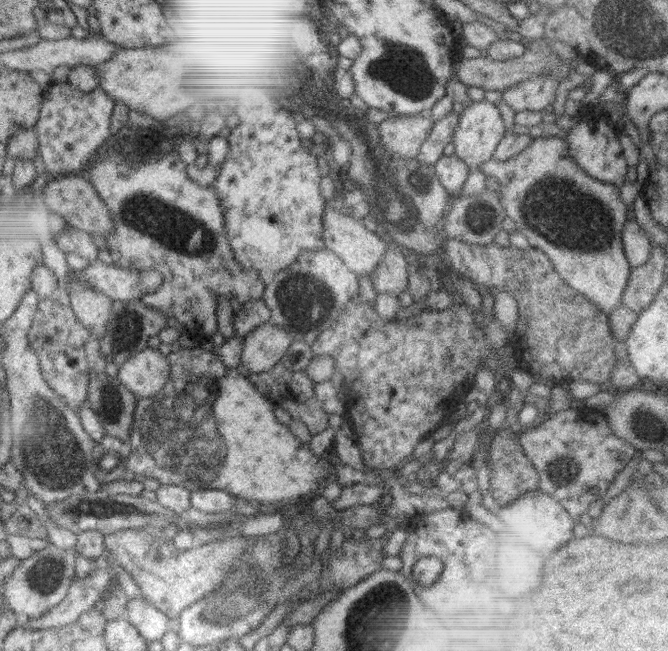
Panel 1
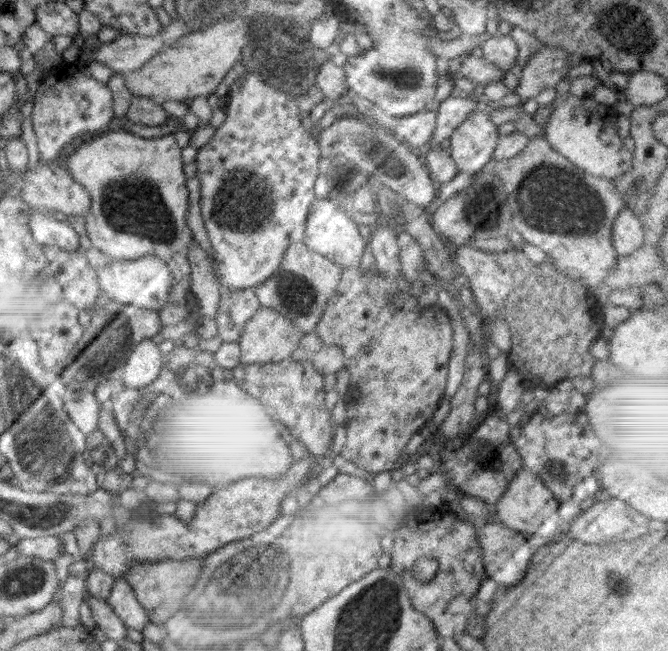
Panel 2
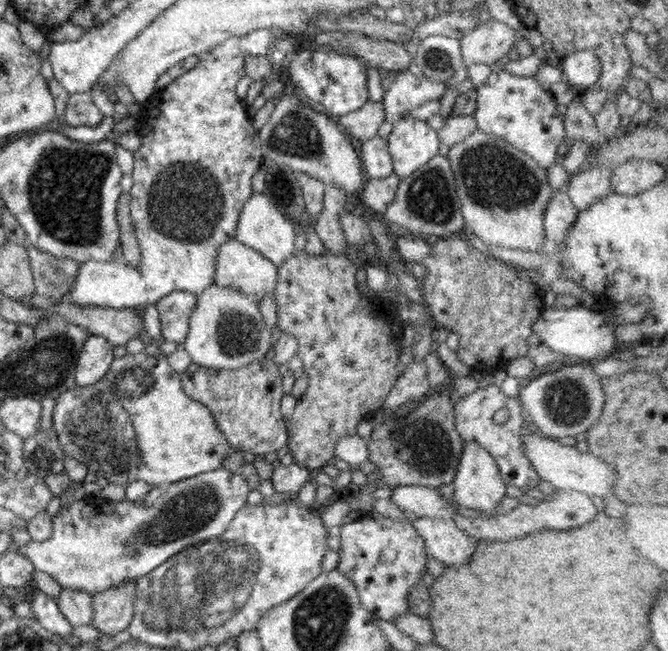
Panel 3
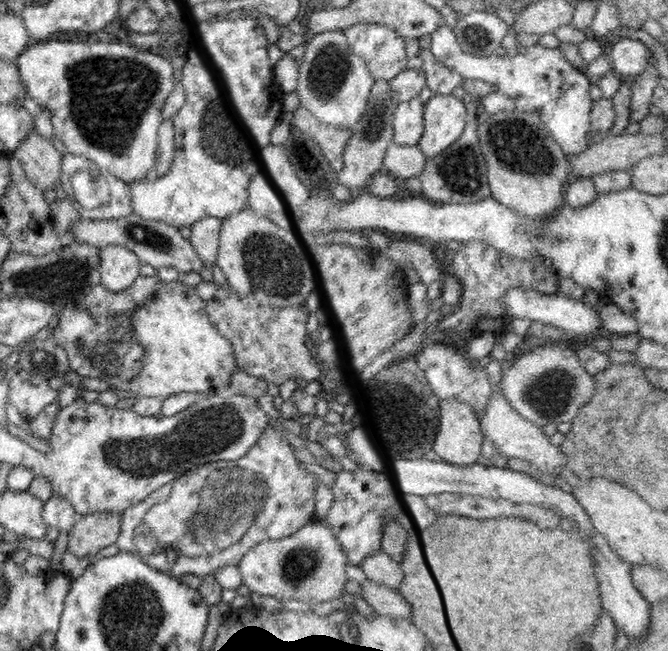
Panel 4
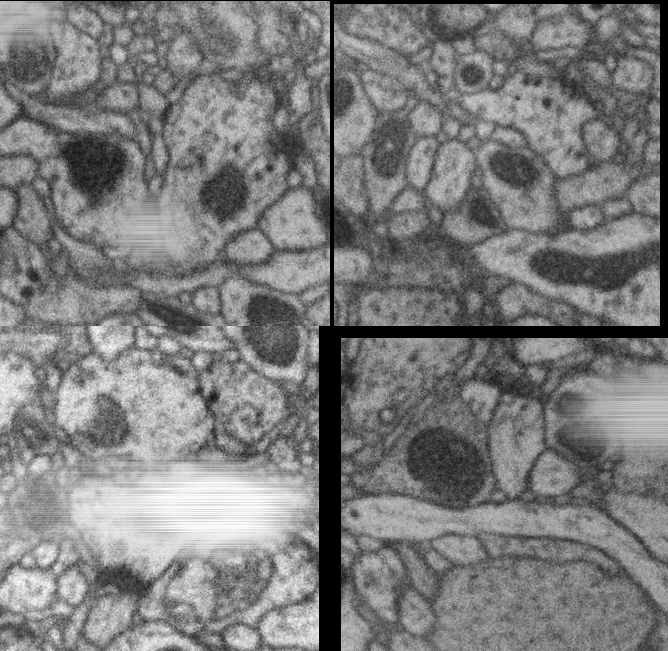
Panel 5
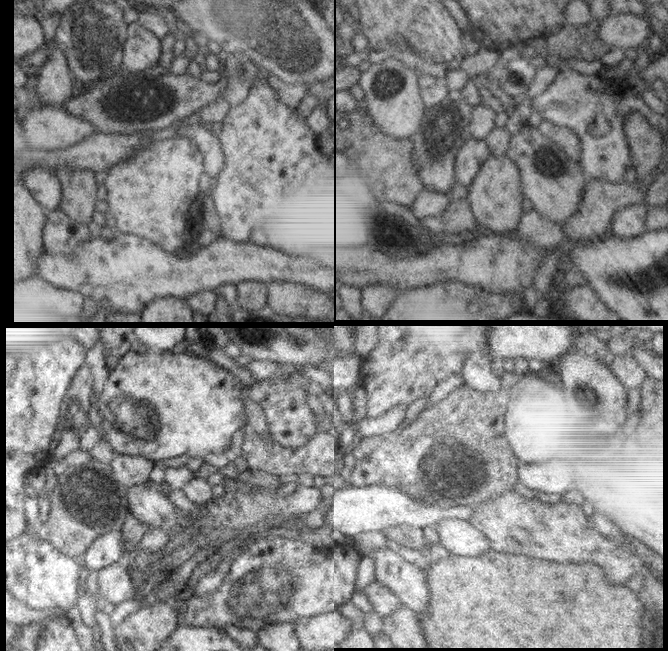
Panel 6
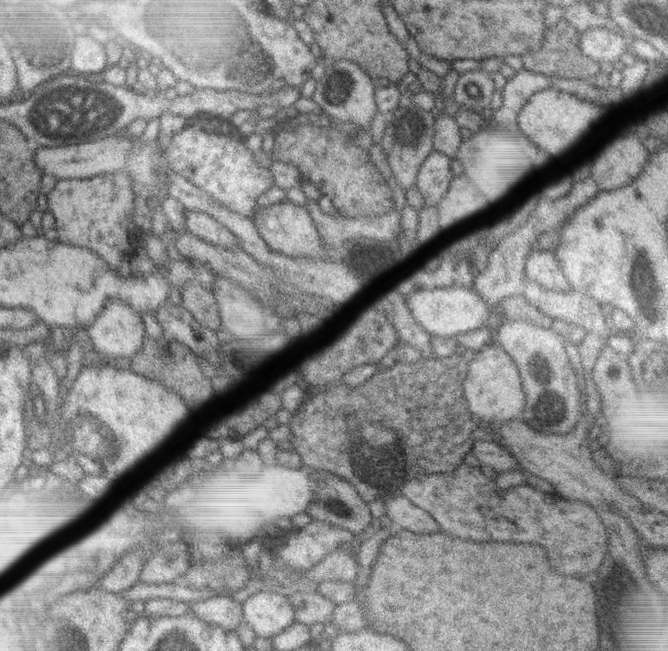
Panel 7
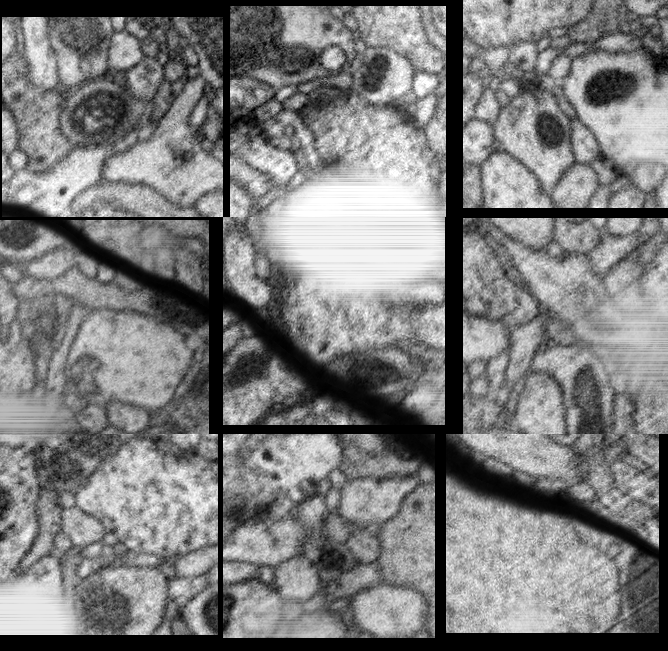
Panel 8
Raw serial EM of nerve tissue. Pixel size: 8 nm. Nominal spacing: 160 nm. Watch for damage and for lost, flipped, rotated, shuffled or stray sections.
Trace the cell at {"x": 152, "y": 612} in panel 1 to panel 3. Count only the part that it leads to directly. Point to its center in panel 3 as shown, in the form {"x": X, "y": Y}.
{"x": 77, "y": 606}

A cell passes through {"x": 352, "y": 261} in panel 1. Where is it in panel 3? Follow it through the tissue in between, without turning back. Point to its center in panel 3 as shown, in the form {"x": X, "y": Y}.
{"x": 261, "y": 226}

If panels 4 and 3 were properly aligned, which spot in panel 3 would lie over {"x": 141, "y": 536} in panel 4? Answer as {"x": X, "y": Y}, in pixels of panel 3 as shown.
{"x": 146, "y": 614}

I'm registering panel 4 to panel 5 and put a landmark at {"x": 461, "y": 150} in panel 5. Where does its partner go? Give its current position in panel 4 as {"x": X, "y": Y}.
{"x": 449, "y": 112}

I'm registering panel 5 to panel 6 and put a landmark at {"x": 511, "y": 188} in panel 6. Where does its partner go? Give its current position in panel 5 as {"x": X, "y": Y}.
{"x": 459, "y": 186}

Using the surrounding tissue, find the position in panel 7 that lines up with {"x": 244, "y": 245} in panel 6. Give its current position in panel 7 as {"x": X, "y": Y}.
{"x": 200, "y": 260}

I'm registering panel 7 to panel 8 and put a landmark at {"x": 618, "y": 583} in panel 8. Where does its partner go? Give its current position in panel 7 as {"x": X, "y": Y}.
{"x": 582, "y": 610}

